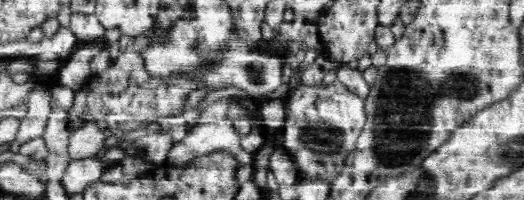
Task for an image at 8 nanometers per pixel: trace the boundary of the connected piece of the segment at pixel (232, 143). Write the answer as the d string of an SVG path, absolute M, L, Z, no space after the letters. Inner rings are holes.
M221 119L213 123L194 123L190 134L176 142L168 152L166 163L185 166L190 160L209 153L225 153L234 161L252 163L252 154L242 148L242 133L234 119Z

